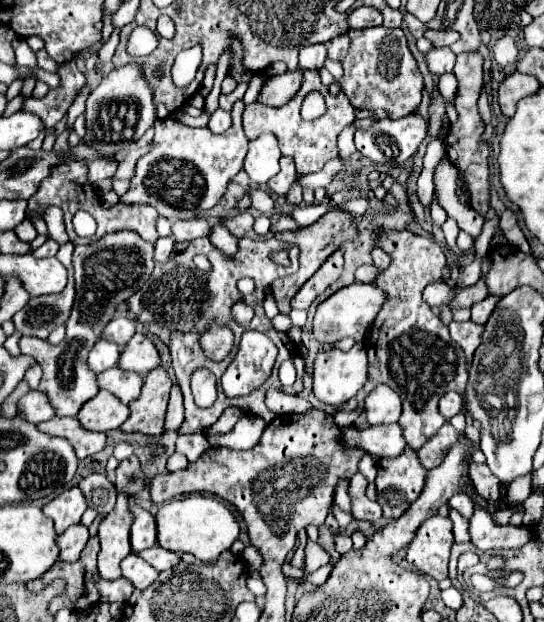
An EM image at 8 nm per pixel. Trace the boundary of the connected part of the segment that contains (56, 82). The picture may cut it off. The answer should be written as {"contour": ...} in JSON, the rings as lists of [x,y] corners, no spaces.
{"contour":[[[36,69],[36,77],[38,77],[38,81],[48,83],[50,89],[58,89],[60,87],[60,75],[58,73],[44,73],[42,69]]]}

